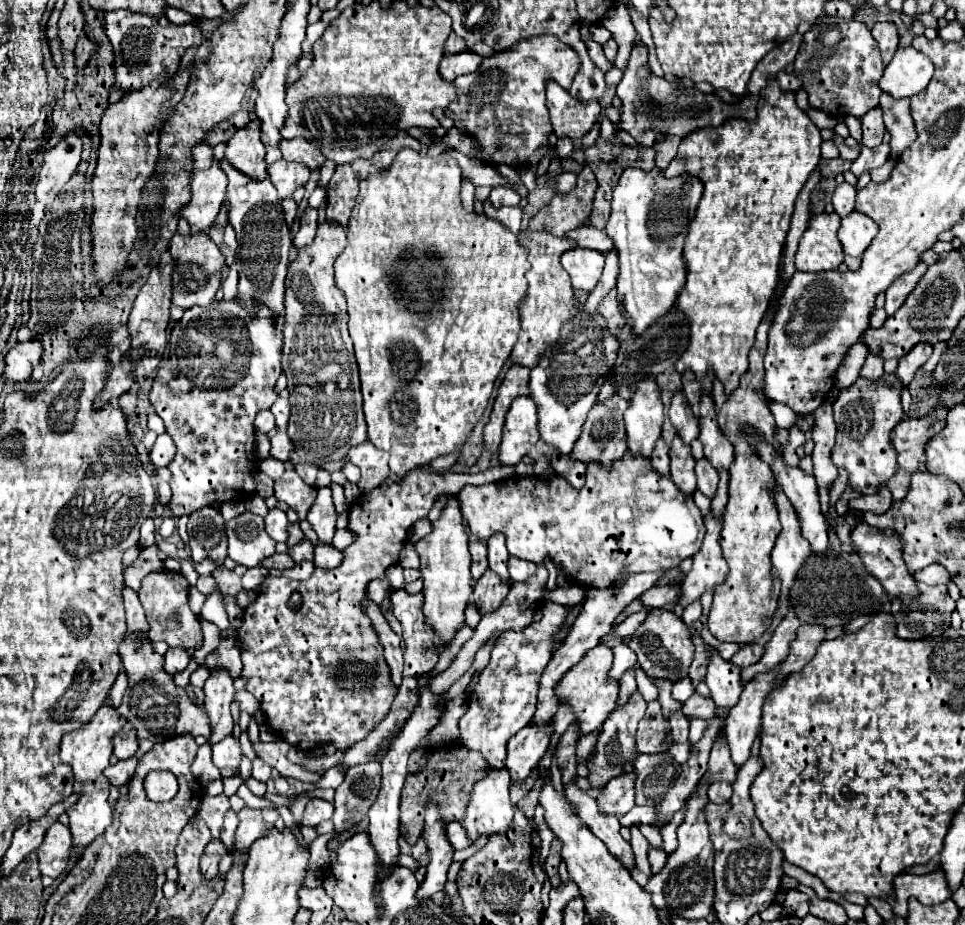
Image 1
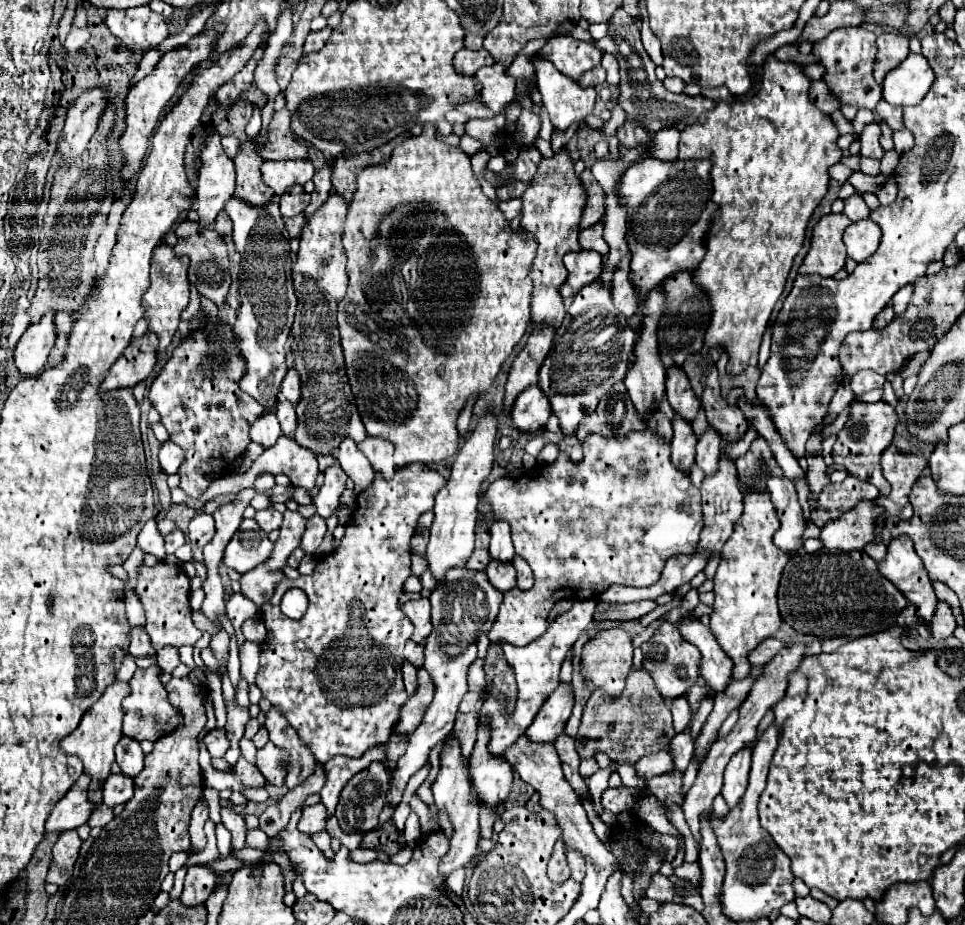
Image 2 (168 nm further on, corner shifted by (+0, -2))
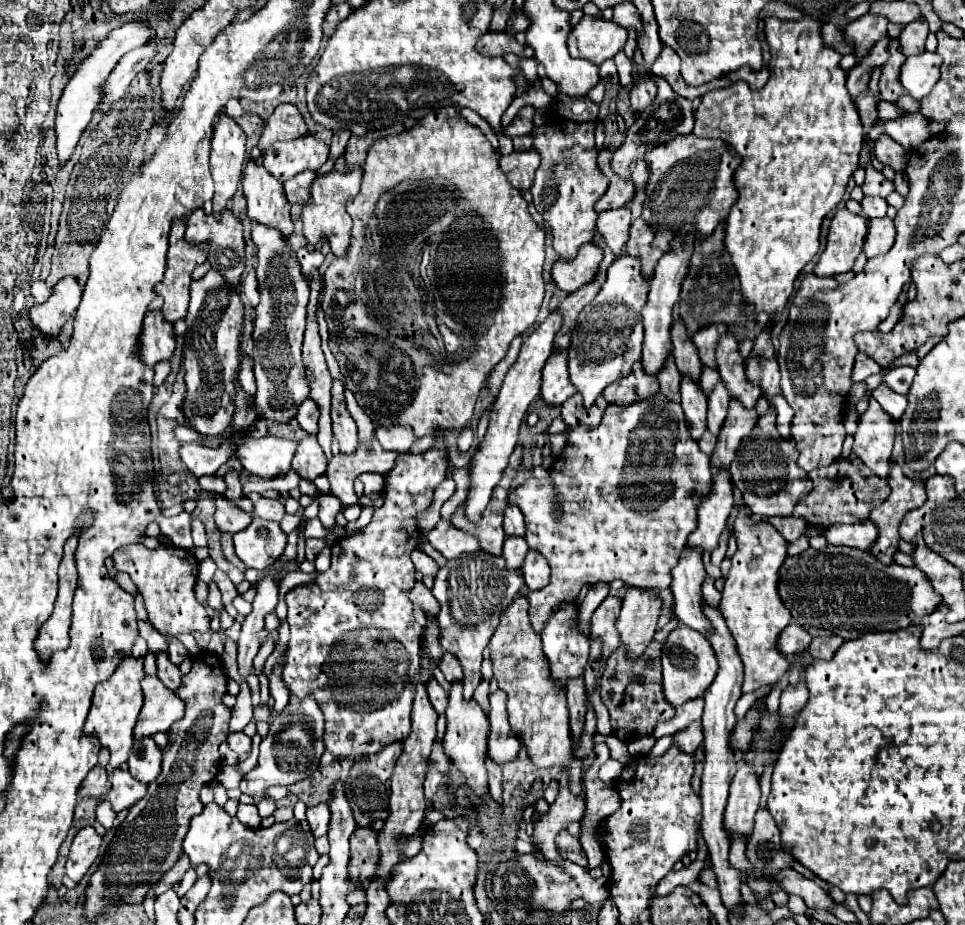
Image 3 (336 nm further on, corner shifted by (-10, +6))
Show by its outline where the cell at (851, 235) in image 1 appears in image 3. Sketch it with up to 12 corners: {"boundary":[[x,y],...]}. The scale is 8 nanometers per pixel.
{"boundary":[[889,217],[873,219],[863,253],[883,255],[895,243]]}

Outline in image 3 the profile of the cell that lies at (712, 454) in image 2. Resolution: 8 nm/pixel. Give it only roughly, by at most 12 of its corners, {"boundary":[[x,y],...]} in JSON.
{"boundary":[[721,379],[709,397],[707,429],[717,435],[731,397]]}

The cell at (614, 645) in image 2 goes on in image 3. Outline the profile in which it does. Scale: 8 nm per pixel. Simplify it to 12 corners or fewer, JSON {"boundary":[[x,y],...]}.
{"boundary":[[627,589],[617,629],[629,659],[645,651],[657,631],[663,601]]}

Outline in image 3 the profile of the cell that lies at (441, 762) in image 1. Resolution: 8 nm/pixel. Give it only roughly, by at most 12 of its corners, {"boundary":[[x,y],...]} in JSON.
{"boundary":[[371,827],[351,835],[349,879],[369,881],[377,871],[379,845]]}

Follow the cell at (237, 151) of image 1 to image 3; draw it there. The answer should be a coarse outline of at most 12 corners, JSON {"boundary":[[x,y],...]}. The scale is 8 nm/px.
{"boundary":[[253,159],[245,167],[247,215],[293,233],[283,185]]}

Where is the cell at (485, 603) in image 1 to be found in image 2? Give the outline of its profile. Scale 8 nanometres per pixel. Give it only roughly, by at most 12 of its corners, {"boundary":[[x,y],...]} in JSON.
{"boundary":[[491,561],[485,569],[491,585],[501,593],[515,587],[511,563]]}

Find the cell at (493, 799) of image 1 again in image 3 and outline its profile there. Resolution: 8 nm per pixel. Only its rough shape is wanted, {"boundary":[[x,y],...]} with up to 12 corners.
{"boundary":[[507,695],[491,699],[489,755],[503,765],[521,747],[507,721]]}

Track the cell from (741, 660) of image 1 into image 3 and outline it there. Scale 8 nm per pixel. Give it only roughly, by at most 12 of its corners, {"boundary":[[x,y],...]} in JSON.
{"boundary":[[787,625],[779,635],[783,655],[805,653],[811,635],[801,625]]}

